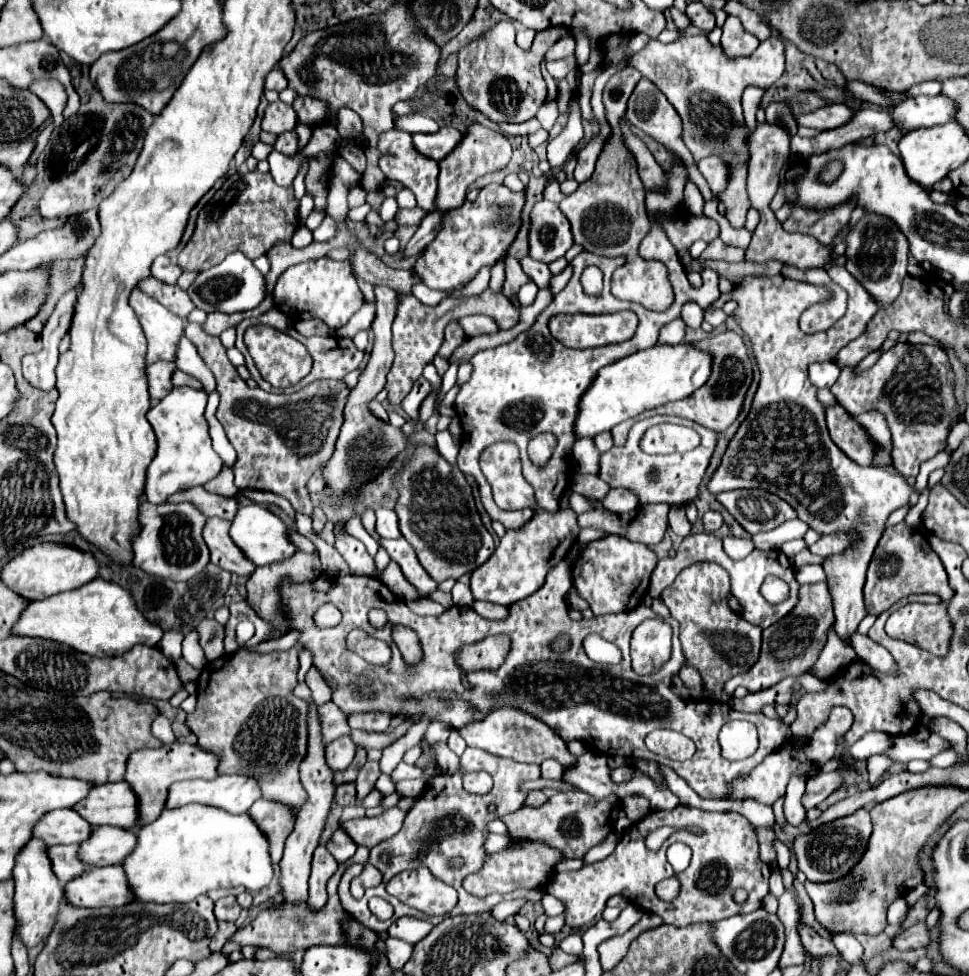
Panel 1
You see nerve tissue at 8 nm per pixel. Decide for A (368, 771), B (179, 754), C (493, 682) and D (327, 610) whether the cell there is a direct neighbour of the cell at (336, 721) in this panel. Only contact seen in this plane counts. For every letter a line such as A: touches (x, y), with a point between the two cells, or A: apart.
A: apart
B: apart
C: touches (339, 707)
D: apart

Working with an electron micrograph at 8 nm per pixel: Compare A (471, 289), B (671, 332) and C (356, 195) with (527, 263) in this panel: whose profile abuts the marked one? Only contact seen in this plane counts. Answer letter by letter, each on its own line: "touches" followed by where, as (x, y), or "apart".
A: apart
B: apart
C: apart

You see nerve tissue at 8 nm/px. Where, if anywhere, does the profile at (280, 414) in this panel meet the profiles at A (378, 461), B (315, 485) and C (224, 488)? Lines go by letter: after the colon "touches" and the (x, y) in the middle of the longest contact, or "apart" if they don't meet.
A: touches (339, 432)
B: touches (310, 477)
C: touches (234, 479)

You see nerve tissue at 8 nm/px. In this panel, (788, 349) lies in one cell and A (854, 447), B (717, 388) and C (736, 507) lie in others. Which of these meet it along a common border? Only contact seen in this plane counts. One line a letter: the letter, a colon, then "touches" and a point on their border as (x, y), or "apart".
A: touches (838, 446)
B: touches (751, 355)
C: touches (768, 491)

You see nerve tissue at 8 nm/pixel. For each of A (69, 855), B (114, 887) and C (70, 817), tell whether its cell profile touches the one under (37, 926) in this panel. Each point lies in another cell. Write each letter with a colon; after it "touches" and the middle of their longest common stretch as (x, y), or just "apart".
A: touches (51, 867)
B: touches (63, 892)
C: touches (40, 841)

